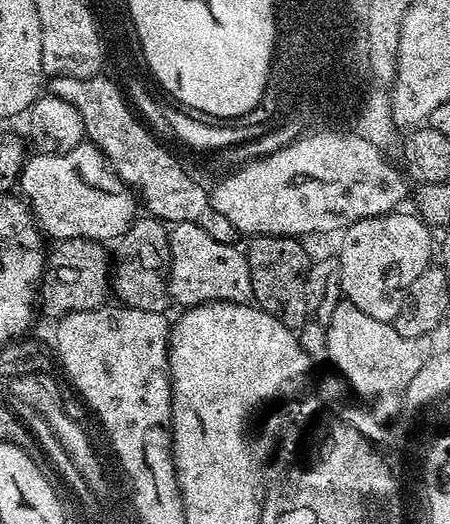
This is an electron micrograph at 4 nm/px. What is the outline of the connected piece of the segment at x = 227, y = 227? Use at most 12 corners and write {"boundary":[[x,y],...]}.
{"boundary":[[104,74],[53,76],[85,137],[169,225],[237,243],[209,189],[136,121]]}

